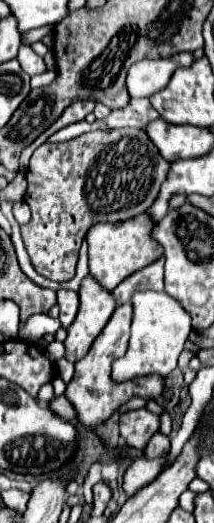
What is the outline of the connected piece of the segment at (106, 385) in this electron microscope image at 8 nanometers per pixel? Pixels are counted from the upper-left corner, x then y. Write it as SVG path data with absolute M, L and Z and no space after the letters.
M131 304L119 306L113 312L107 326L103 328L103 334L99 334L99 338L93 342L91 350L87 352L87 358L83 358L83 362L75 364L75 376L69 382L69 386L65 390L65 396L75 406L79 422L87 428L97 428L99 424L103 424L129 398L133 398L133 396L157 398L163 390L163 380L161 378L137 378L135 382L127 382L127 386L115 386L111 382L111 364L113 364L115 358L121 358L125 354L127 340L129 340L131 318L133 318L133 306Z

